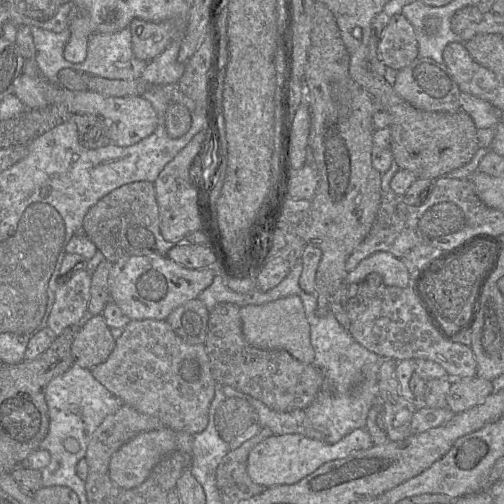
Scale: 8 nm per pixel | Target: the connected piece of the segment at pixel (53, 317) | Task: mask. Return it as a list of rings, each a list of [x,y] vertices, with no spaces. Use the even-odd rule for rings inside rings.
[[[78,270],[67,280],[59,274],[55,300],[48,317],[47,328],[56,336],[73,325],[81,325],[88,315],[91,274],[88,270]]]

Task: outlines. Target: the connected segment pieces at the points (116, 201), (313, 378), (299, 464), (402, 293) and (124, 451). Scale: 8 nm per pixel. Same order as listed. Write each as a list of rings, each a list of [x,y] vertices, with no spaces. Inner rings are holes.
[[[148,181],[122,185],[101,198],[85,214],[81,232],[112,263],[129,256],[167,256],[168,251],[176,246],[161,235],[155,187]]]
[[[218,303],[209,312],[205,349],[209,358],[212,376],[217,383],[229,385],[247,394],[275,411],[289,412],[309,406],[316,398],[324,381],[322,371],[313,364],[295,359],[283,349],[262,350],[250,345],[244,338],[240,307],[232,303]]]
[[[366,428],[353,430],[335,444],[326,444],[301,434],[272,435],[252,449],[248,457],[247,471],[255,483],[266,488],[294,484],[329,461],[346,458],[355,451],[373,446],[374,443]]]
[[[371,273],[364,281],[348,285],[347,310],[352,337],[379,357],[395,361],[426,359],[441,365],[449,376],[476,376],[477,361],[471,347],[454,342],[440,330],[411,286],[387,286],[378,273]]]
[[[166,426],[139,433],[112,455],[109,477],[121,488],[135,488],[147,479],[163,457],[176,450],[176,431]]]

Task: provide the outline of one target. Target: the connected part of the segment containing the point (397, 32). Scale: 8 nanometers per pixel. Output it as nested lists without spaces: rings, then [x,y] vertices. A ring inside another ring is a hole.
[[[403,14],[390,17],[380,35],[377,51],[380,60],[396,71],[402,70],[418,58],[415,30]]]

